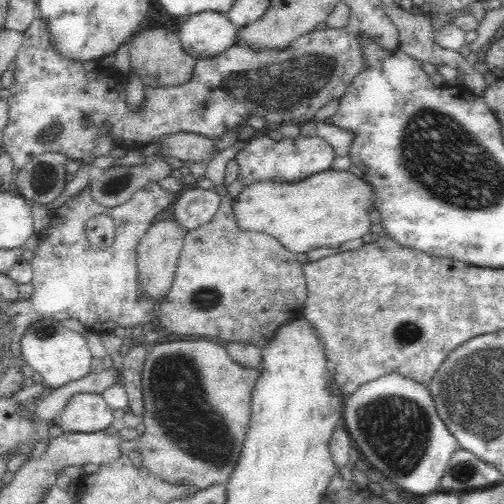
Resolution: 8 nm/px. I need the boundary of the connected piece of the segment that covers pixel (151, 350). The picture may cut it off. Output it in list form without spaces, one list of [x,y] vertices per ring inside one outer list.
[[[176,340],[176,342],[164,342],[164,344],[151,344],[148,346],[145,364],[141,374],[142,394],[143,394],[143,423],[144,433],[132,440],[120,442],[120,454],[129,455],[130,452],[140,452],[142,454],[142,465],[159,478],[169,483],[187,483],[194,490],[202,490],[214,484],[226,484],[232,471],[236,468],[251,419],[251,396],[260,376],[260,368],[246,368],[237,364],[226,351],[225,347],[218,340]]]

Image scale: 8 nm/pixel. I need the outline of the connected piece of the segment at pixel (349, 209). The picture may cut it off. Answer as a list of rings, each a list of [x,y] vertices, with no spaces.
[[[348,170],[319,172],[295,183],[280,181],[258,181],[240,191],[231,200],[236,215],[236,225],[242,231],[264,232],[280,241],[290,252],[305,253],[314,248],[332,248],[343,242],[362,238],[371,230],[370,212],[372,211],[374,189],[363,177],[356,177]]]

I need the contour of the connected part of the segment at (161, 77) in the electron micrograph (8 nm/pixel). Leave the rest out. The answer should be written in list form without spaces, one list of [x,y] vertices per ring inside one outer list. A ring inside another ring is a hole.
[[[148,28],[132,35],[128,40],[130,71],[136,73],[149,88],[172,87],[186,84],[193,76],[196,57],[190,56],[181,45],[179,34],[168,28]]]

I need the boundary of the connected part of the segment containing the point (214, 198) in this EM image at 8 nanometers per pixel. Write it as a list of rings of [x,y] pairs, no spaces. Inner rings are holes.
[[[186,188],[180,193],[180,197],[174,206],[171,206],[170,216],[186,228],[186,232],[194,230],[213,220],[220,206],[221,196],[213,191],[196,188]]]

